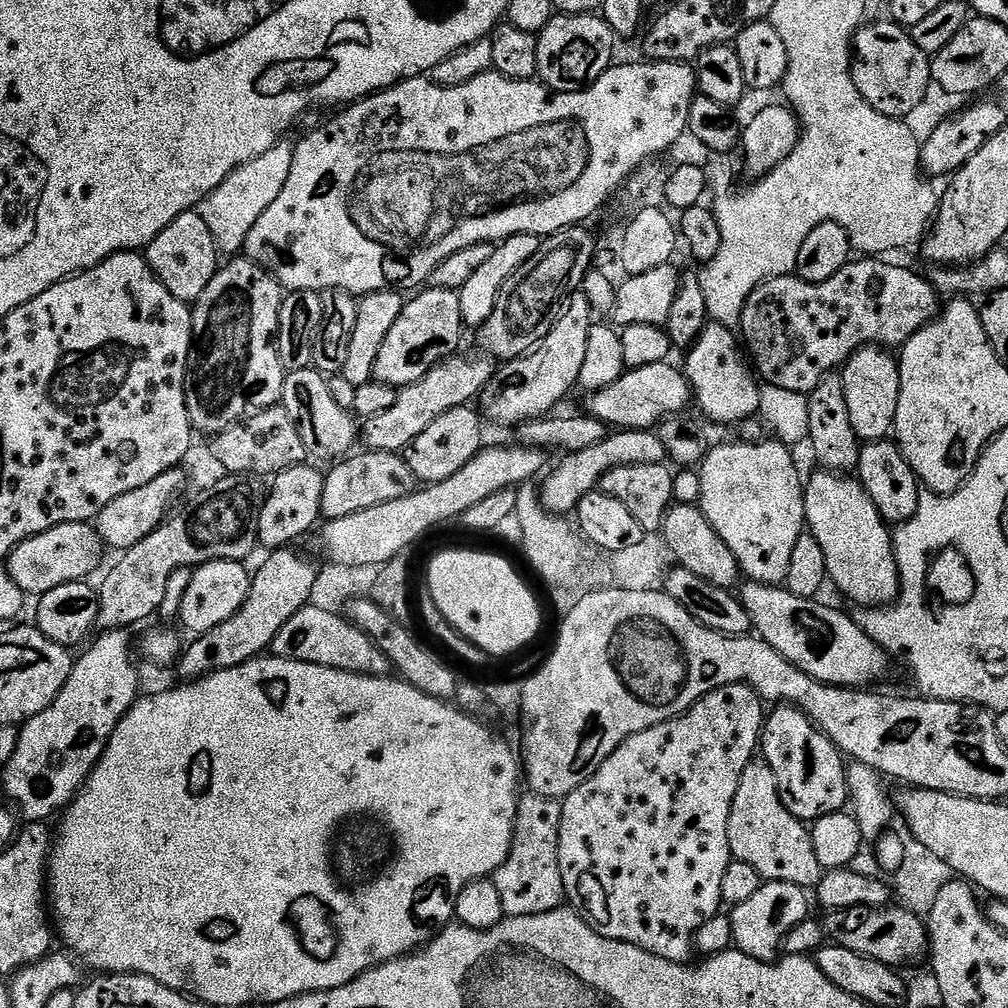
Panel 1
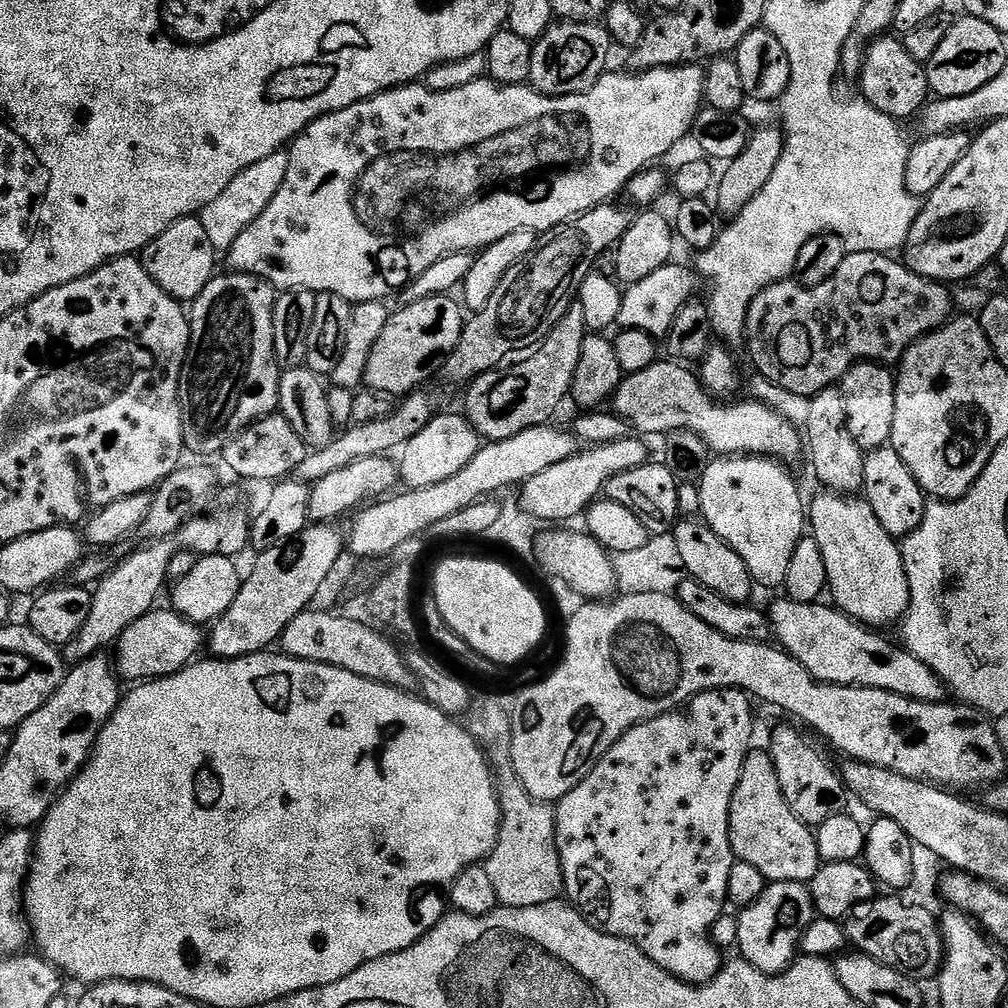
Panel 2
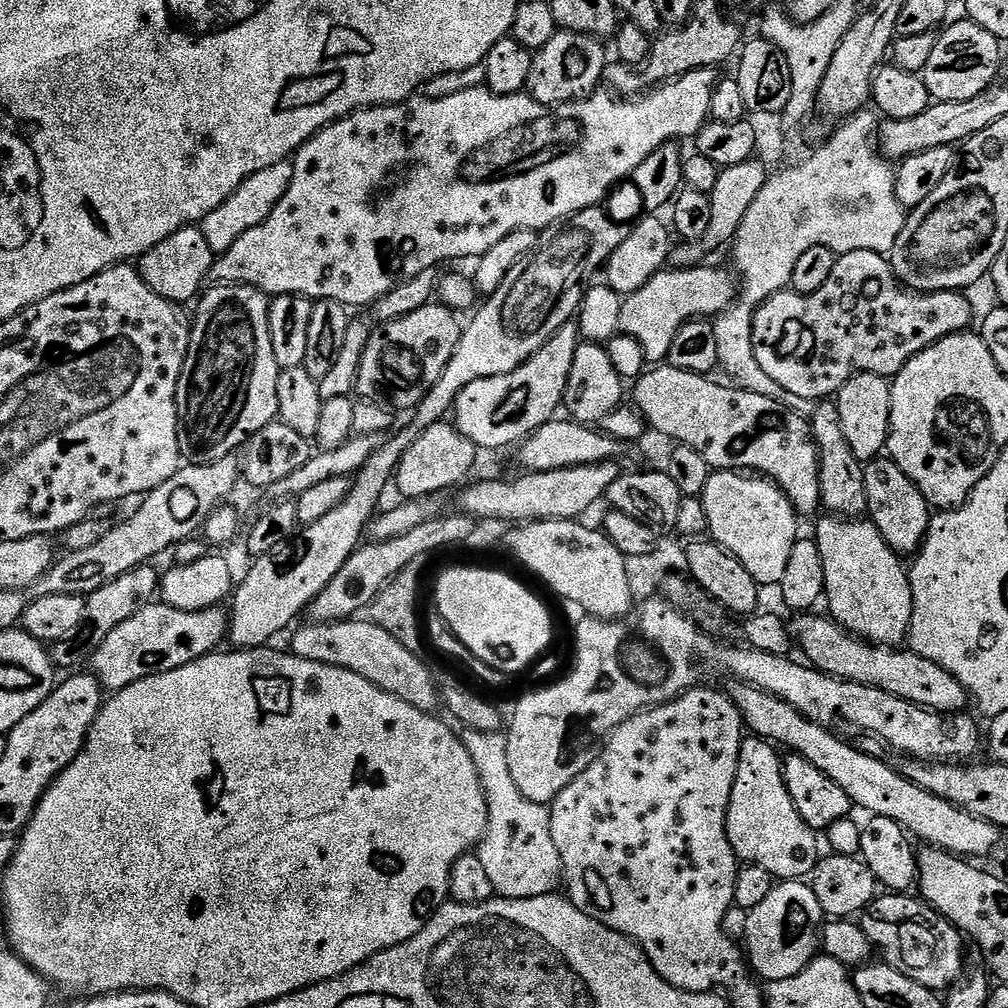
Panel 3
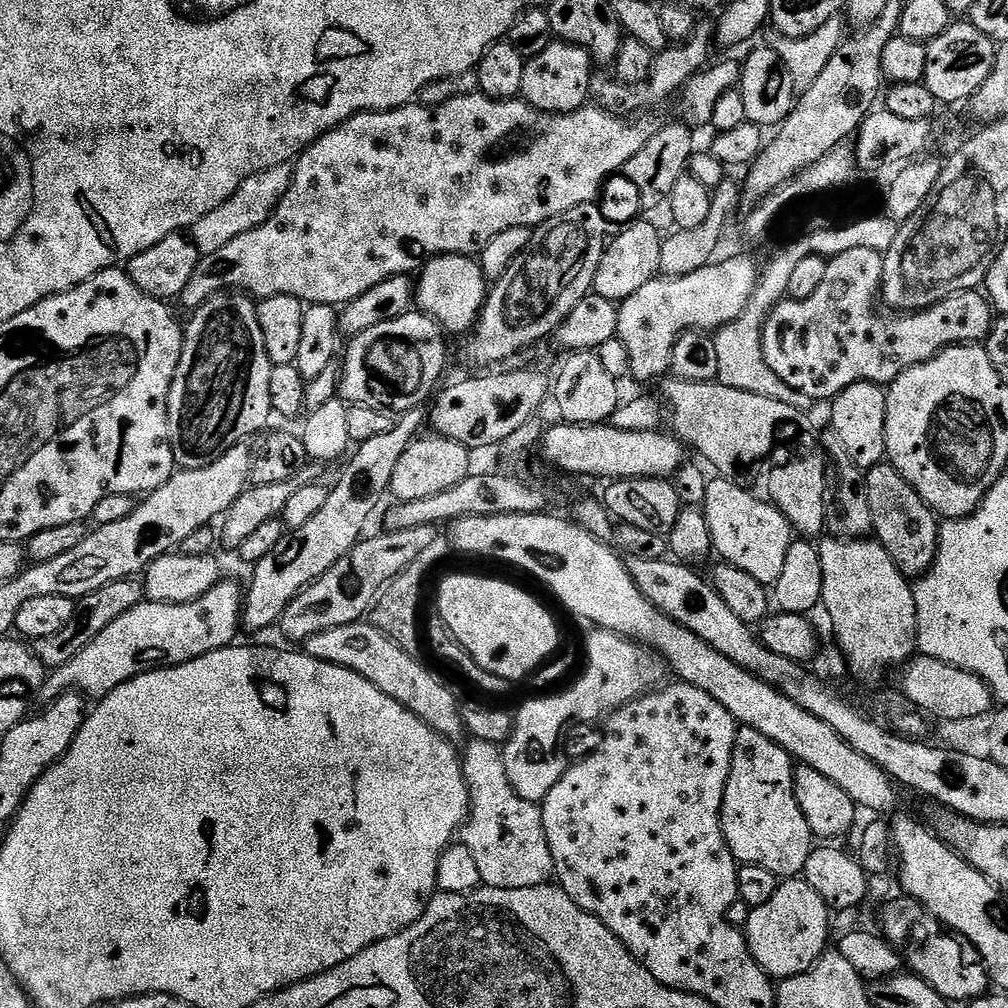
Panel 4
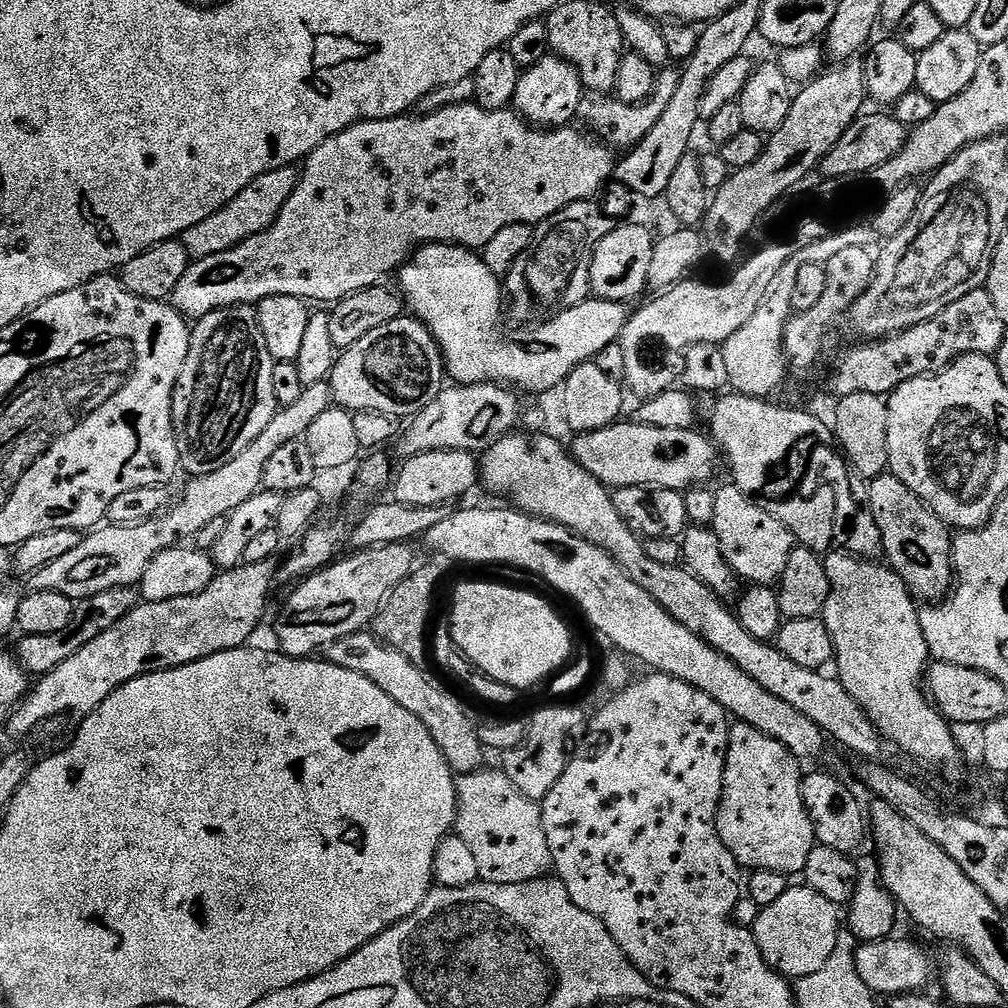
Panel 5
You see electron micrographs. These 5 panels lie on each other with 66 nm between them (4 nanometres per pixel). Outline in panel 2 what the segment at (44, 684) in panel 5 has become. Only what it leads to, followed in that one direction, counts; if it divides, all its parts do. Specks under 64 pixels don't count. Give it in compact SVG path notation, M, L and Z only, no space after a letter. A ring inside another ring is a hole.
M153 610L142 618L138 618L138 622L134 622L134 626L127 628L116 641L114 667L125 681L126 679L132 680L131 682L159 680L161 676L180 672L201 655L206 644L206 636L201 625L192 623L184 616L179 616L177 612L160 611Z

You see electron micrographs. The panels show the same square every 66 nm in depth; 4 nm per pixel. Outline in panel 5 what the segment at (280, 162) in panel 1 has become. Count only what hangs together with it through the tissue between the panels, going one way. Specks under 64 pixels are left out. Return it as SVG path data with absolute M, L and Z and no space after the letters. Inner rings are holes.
M292 166L270 170L266 174L254 178L254 182L250 182L250 186L246 186L246 190L242 190L242 194L238 194L238 198L234 198L226 206L222 206L222 210L210 214L210 218L198 222L198 226L190 226L190 230L184 232L182 239L189 257L192 260L210 258L214 254L222 254L226 250L246 242L246 238L250 238L254 234L265 232L278 218L280 208L290 198L290 194L294 194L297 179L297 169Z

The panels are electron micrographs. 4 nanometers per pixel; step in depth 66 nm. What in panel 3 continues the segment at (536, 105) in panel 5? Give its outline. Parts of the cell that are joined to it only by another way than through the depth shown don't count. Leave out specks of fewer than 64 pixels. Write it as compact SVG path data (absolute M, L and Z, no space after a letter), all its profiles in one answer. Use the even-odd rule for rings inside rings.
M557 30L554 38L546 42L532 58L528 78L527 95L533 96L545 106L569 104L571 100L583 100L601 87L600 79L605 79L604 48L595 36L584 32Z

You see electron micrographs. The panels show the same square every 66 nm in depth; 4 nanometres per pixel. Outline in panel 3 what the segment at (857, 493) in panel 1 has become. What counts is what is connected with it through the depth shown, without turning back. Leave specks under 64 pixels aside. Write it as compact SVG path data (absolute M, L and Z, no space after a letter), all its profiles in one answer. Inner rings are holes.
M832 514L825 517L825 520L815 521L814 539L826 570L827 615L869 644L903 645L912 627L912 587L905 561L889 546L886 538L882 538L871 519L837 518Z

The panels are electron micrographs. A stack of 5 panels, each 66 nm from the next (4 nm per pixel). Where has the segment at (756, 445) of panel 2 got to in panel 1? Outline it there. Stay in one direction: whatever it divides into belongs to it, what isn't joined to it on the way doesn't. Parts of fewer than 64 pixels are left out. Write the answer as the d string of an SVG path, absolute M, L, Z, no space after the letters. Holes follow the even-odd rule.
M672 362L642 366L625 371L618 382L591 393L587 397L587 415L598 418L601 422L616 430L626 428L655 429L660 421L675 417L690 404L690 389L685 373L675 368Z

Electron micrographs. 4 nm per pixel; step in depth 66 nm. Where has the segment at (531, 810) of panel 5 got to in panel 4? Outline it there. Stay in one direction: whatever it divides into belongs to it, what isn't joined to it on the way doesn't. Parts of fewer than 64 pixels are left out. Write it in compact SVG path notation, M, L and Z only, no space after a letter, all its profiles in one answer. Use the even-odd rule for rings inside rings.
M469 739L467 743L468 749L463 749L462 752L462 763L464 781L468 787L468 819L464 821L462 842L474 857L481 881L489 888L506 890L522 890L526 886L549 883L553 879L556 863L546 842L546 830L542 826L540 813L541 805L531 804L529 800L517 794L514 786L510 786L510 778L506 778L504 754L497 745L473 739Z

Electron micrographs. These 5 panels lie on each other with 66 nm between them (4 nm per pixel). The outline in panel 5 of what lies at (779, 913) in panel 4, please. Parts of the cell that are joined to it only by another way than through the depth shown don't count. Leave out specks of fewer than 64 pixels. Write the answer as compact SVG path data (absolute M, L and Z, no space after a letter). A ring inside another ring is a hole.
M790 886L782 898L760 909L758 922L752 927L758 950L768 965L789 981L795 982L810 974L818 974L830 962L842 939L842 912L837 904L822 898L818 890L807 886Z

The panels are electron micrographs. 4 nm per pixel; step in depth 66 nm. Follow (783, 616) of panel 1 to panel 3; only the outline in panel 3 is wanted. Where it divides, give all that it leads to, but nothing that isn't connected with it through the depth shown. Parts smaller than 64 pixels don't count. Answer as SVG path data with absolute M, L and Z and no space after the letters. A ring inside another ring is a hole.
M816 614L797 615L796 621L791 621L790 631L793 641L804 651L803 659L816 671L825 676L836 676L840 680L886 690L886 694L894 694L920 708L927 708L929 712L960 714L970 704L970 693L960 685L958 678L942 670L942 666L930 662L930 658L922 658L911 650L900 652L904 650L896 646L869 644L841 628L827 615L812 615Z

